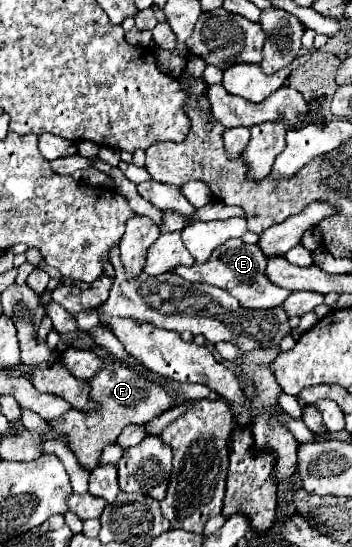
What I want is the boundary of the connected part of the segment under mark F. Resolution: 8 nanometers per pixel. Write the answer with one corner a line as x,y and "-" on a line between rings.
120,362
106,366
98,372
98,376
92,380
92,402
100,406
100,410
68,410
62,418
52,420
52,428
56,434
66,434
70,450
76,454
80,466
86,470
92,470
98,466
100,452
106,444
114,444
118,434
128,424
146,424
154,416
162,414
176,402
174,392
166,392
164,386
158,382
152,382
144,372
136,372

